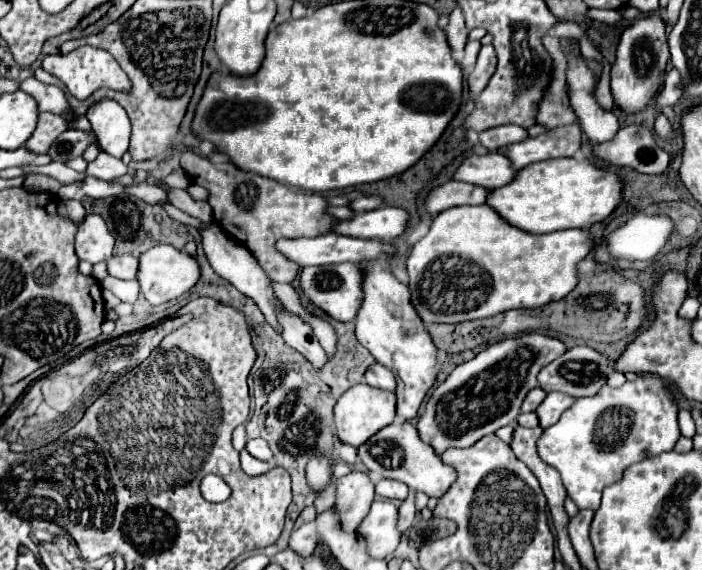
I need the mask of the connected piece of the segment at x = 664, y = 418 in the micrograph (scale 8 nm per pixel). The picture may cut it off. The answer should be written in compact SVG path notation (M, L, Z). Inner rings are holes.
M640 377L612 389L604 385L598 395L576 399L560 421L544 429L538 455L554 467L578 509L598 509L602 489L616 483L622 471L640 459L672 451L680 437L676 421L678 405L658 377Z

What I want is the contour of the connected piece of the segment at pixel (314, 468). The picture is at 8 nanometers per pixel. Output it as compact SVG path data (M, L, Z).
M314 457L310 463L308 463L308 483L312 489L316 491L322 491L326 487L326 483L330 481L330 463L326 457Z

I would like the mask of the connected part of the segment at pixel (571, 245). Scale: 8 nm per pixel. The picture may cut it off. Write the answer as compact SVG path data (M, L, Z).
M488 205L450 207L434 217L428 235L410 249L406 259L412 305L424 323L462 323L492 317L516 307L542 307L562 299L576 287L576 263L588 255L590 247L592 239L582 229L532 235L504 223L504 219Z

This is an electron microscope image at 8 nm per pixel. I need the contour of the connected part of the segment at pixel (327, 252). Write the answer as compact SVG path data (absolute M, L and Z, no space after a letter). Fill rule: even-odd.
M326 233L326 235L318 235L318 237L304 237L304 239L278 239L276 249L290 261L298 263L300 267L308 267L308 265L330 265L330 263L362 263L366 259L376 259L382 255L392 255L394 247L390 243L384 241L366 241L366 239L354 239L354 237L344 237L344 235L336 235L336 233Z

